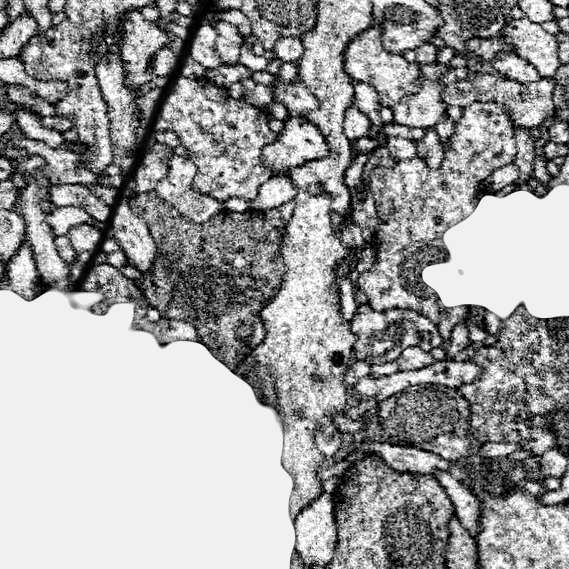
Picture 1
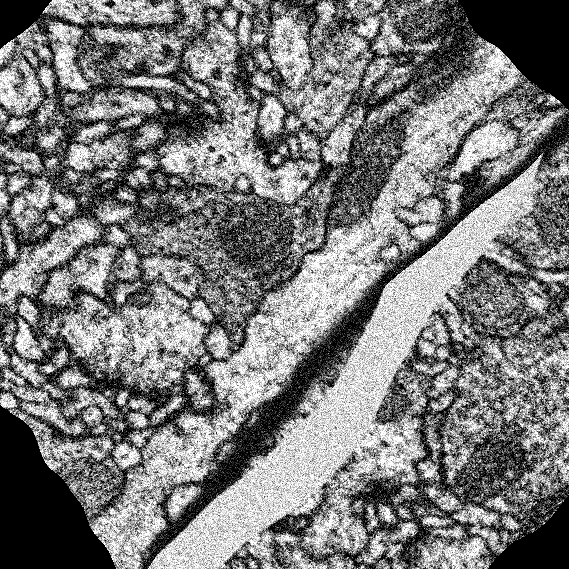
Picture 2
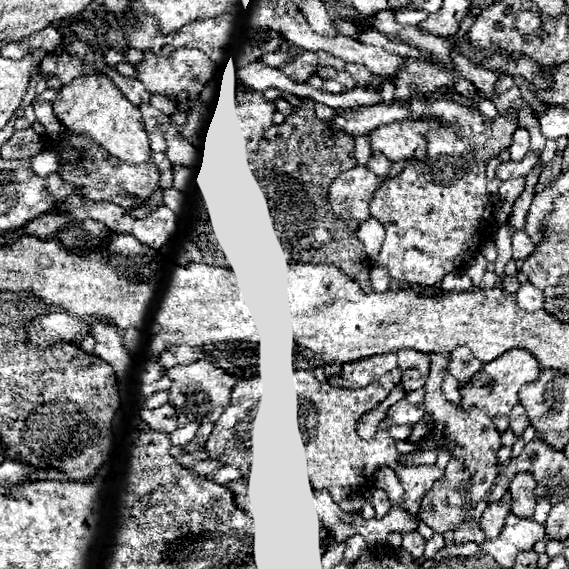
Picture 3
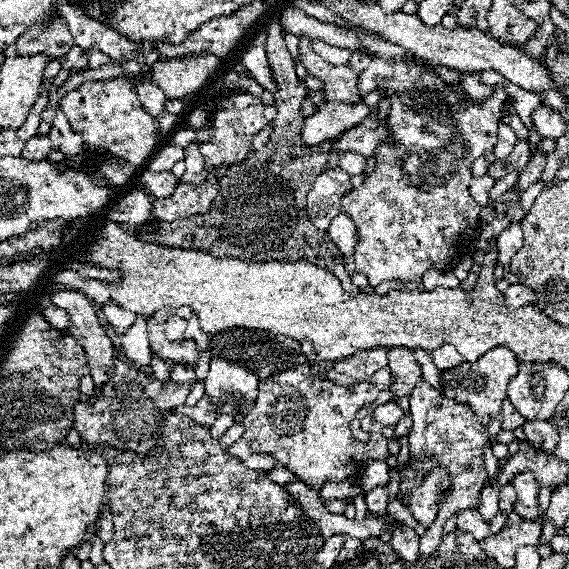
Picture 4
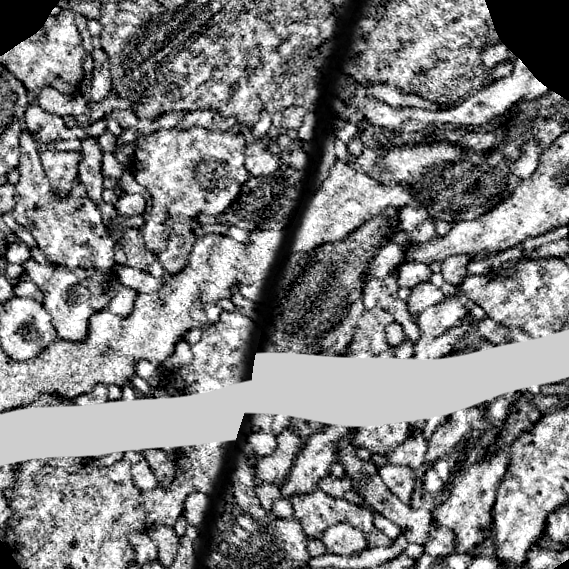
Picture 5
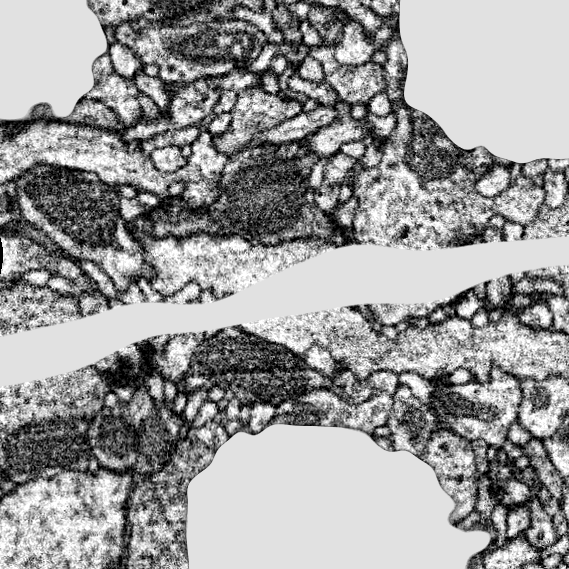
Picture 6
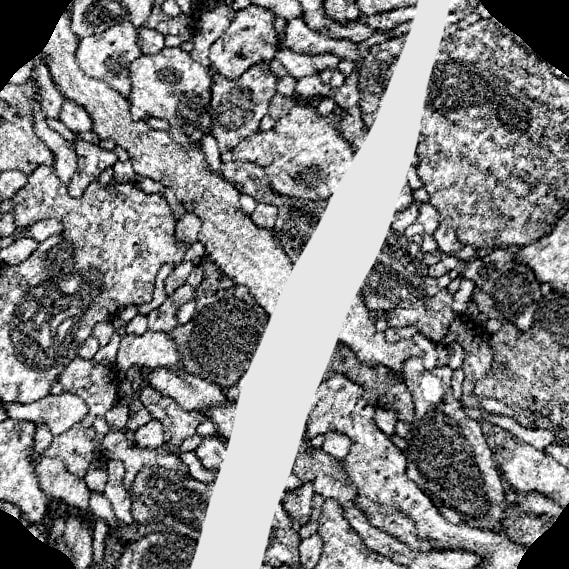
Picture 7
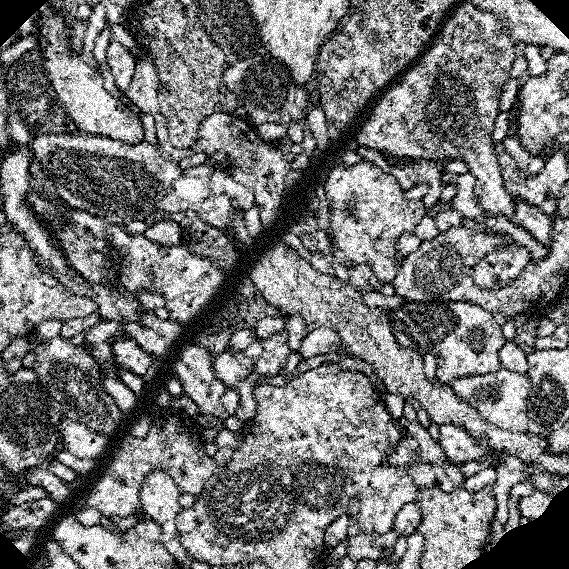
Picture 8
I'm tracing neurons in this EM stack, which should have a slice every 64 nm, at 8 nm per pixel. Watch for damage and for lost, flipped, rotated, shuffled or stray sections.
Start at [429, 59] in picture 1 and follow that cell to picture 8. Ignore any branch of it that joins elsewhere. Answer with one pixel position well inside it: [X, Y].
[512, 357]

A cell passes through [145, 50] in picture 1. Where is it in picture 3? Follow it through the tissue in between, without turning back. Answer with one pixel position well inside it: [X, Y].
[557, 123]

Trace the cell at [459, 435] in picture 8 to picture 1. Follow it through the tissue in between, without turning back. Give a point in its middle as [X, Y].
[290, 48]

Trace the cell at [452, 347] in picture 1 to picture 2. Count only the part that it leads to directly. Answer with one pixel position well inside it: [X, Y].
[441, 384]

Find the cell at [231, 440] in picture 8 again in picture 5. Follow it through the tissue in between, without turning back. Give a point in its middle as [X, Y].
[265, 491]

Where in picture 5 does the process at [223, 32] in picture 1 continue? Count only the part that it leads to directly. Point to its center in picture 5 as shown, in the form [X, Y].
[143, 479]

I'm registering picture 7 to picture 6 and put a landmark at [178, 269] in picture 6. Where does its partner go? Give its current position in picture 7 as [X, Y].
[393, 352]

